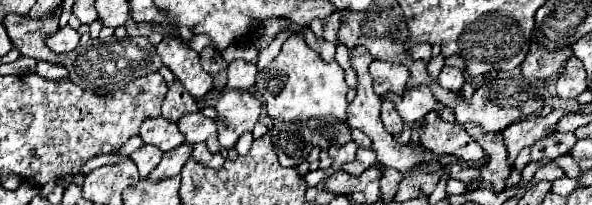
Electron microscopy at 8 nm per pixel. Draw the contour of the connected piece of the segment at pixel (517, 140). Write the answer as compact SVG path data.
M554 110L548 116L530 116L522 122L512 124L502 132L502 138L508 146L508 164L514 164L514 158L520 154L522 148L532 146L534 142L550 136L556 132L556 124L570 114L570 110Z

